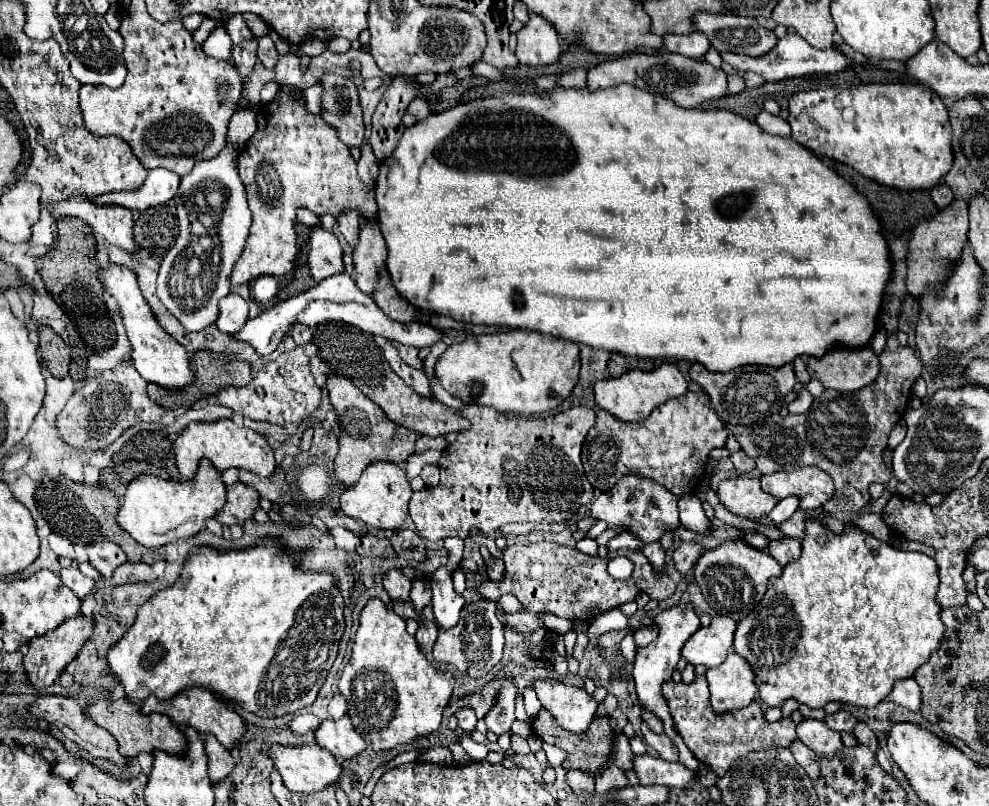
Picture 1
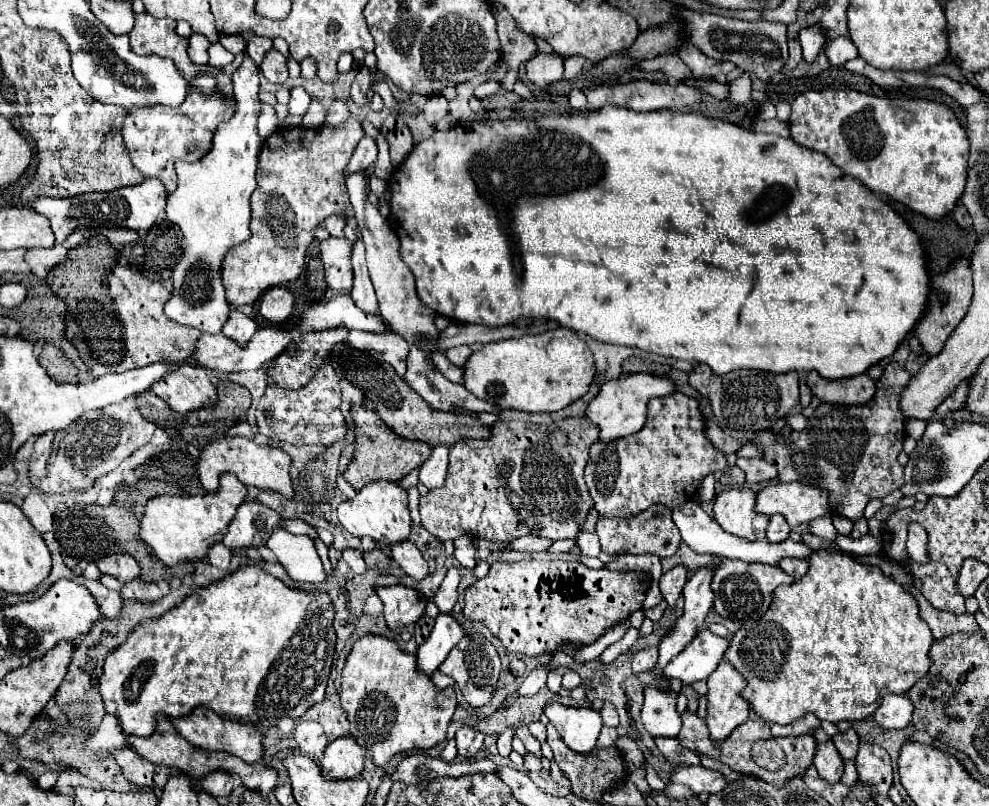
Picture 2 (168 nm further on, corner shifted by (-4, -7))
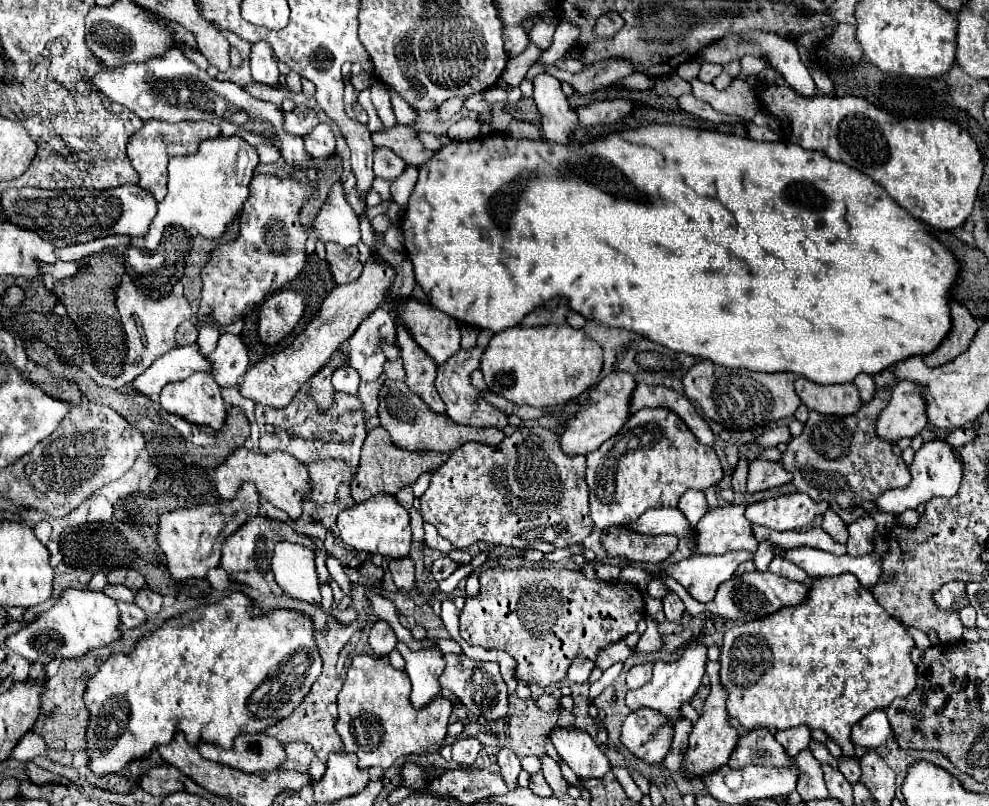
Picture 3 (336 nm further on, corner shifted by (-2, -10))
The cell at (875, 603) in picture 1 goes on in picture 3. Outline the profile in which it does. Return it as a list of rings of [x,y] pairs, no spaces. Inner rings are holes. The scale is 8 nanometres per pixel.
[[[838,575],[838,577],[824,577],[824,579],[814,579],[812,589],[808,593],[808,599],[802,605],[796,607],[784,607],[768,617],[762,619],[754,619],[748,621],[744,625],[736,625],[730,627],[724,633],[724,641],[720,647],[720,683],[722,687],[728,691],[728,699],[726,699],[726,711],[728,717],[734,717],[740,721],[740,725],[748,731],[756,729],[756,727],[768,727],[768,729],[778,729],[784,731],[788,727],[798,727],[798,725],[808,725],[812,729],[822,729],[834,743],[838,743],[844,751],[844,755],[848,757],[856,757],[852,743],[848,743],[848,731],[852,729],[852,725],[856,725],[860,719],[864,719],[864,715],[876,711],[876,709],[886,709],[896,697],[904,697],[908,695],[914,687],[916,687],[916,665],[910,659],[910,651],[914,649],[914,639],[908,635],[906,627],[900,625],[900,621],[892,619],[884,607],[880,607],[874,599],[874,595],[870,593],[870,589],[860,587],[860,583],[856,583],[854,575]]]

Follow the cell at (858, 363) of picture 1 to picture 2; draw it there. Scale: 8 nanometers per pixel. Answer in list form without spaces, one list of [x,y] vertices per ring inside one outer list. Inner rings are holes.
[[[810,372],[806,384],[822,402],[830,404],[864,404],[876,394],[876,382],[868,374],[844,380],[826,380],[818,372]]]

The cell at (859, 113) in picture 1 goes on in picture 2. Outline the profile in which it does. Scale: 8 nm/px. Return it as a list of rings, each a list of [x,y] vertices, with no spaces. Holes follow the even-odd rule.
[[[812,90],[800,94],[792,102],[792,116],[788,120],[792,140],[826,154],[846,174],[858,178],[872,192],[888,194],[890,198],[906,204],[909,210],[928,218],[942,218],[948,214],[956,200],[962,196],[966,184],[968,140],[966,132],[956,120],[954,112],[932,100],[914,98],[880,98],[856,90]]]

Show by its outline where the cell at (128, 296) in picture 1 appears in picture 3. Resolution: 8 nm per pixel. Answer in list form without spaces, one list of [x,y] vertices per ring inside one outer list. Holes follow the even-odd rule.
[[[196,373],[196,375],[190,375],[186,379],[182,379],[182,381],[168,383],[168,387],[164,387],[164,391],[160,393],[158,403],[168,413],[180,415],[182,419],[186,419],[190,423],[196,423],[196,425],[212,427],[214,431],[222,431],[224,421],[226,421],[226,411],[228,411],[226,405],[224,405],[224,399],[220,395],[220,387],[212,379],[210,373]]]

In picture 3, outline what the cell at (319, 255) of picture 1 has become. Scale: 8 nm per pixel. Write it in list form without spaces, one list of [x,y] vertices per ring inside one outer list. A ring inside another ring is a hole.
[[[326,243],[326,257],[334,275],[334,281],[338,285],[350,283],[360,277],[362,263],[358,259],[358,247],[340,247],[338,243]]]

